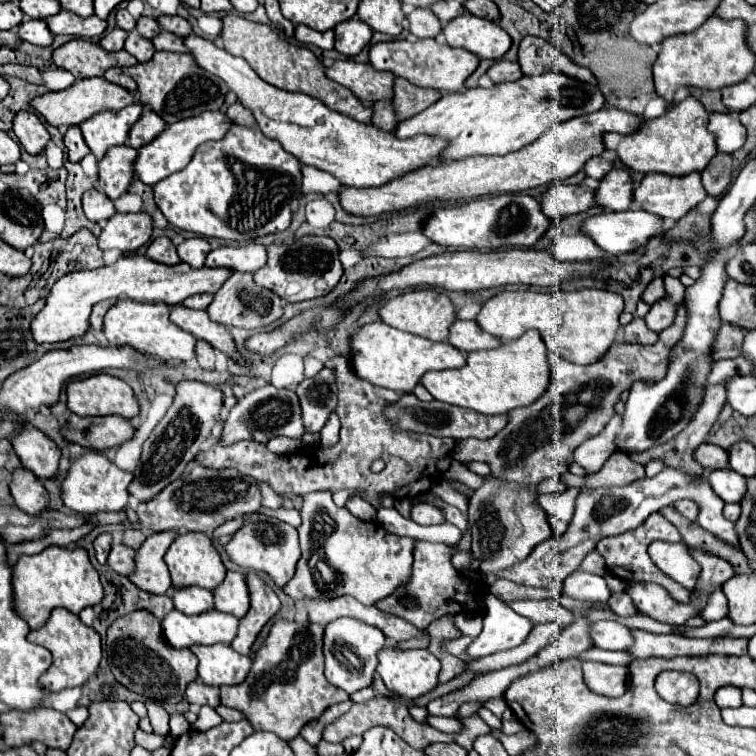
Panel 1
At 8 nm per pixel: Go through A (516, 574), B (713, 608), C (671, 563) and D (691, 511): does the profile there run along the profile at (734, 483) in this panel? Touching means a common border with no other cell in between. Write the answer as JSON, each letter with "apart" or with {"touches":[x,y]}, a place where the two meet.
{"A":{"touches":[712,490]},"B":"apart","C":"apart","D":"apart"}

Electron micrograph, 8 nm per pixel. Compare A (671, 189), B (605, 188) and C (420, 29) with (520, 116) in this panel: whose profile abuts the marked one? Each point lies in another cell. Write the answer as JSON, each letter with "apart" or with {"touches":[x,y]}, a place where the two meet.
{"A":"apart","B":"apart","C":"apart"}

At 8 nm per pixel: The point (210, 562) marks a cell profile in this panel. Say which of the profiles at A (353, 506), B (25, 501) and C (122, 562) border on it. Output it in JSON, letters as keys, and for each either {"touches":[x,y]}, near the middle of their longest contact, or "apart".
{"A":"apart","B":"apart","C":"apart"}

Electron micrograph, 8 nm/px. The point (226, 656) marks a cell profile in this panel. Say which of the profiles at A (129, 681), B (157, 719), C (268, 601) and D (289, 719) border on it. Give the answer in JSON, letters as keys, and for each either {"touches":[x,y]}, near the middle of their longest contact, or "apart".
{"A":{"touches":[197,661]},"B":"apart","C":{"touches":[238,651]},"D":{"touches":[242,680]}}

